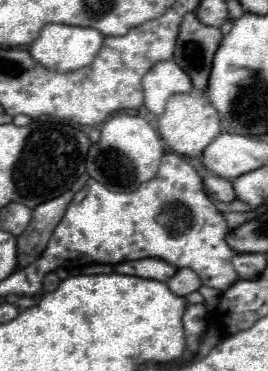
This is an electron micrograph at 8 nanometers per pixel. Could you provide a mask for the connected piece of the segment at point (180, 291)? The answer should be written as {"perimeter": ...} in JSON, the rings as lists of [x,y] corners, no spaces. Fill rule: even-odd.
{"perimeter":[[[180,268],[180,270],[176,270],[176,274],[168,280],[168,286],[170,286],[170,290],[172,290],[174,294],[178,294],[178,296],[188,296],[190,292],[196,292],[196,290],[202,286],[202,282],[200,282],[198,274],[192,272],[190,268]]]}

